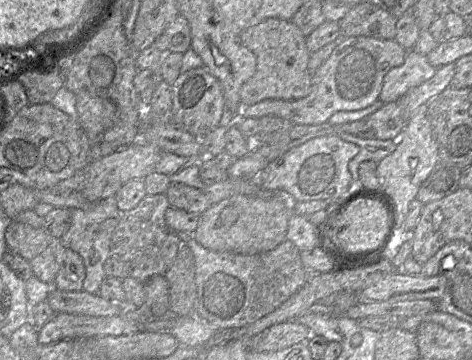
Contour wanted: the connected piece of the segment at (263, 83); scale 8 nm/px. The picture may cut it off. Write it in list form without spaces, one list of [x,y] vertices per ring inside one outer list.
[[[268,18],[253,22],[241,32],[240,42],[257,58],[255,74],[240,89],[242,107],[265,99],[297,100],[311,92],[312,76],[308,70],[311,53],[306,46],[306,36],[291,20]]]

